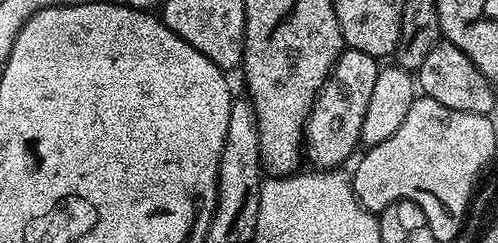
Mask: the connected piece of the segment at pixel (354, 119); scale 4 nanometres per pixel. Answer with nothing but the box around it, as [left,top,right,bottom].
[303,47,378,171]

